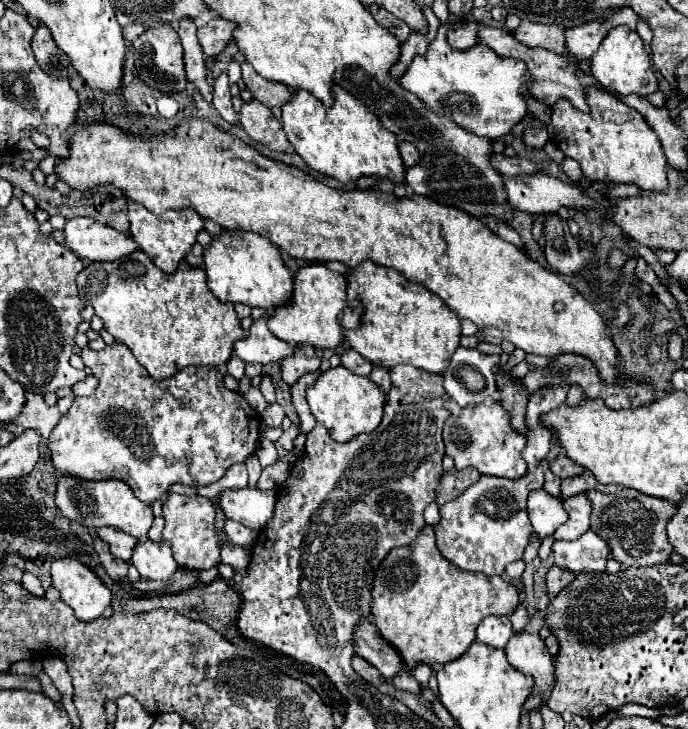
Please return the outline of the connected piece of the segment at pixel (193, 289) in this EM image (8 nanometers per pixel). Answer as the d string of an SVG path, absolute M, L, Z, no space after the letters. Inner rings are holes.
M140 250L132 252L114 262L92 262L86 266L78 278L78 292L82 298L94 306L96 316L102 318L104 328L122 344L126 344L134 358L150 372L154 380L164 380L174 376L186 366L220 366L232 356L234 342L246 336L240 326L240 318L234 312L234 304L220 302L206 284L206 272L202 268L192 268L182 260L174 274L166 274L154 266L154 262Z

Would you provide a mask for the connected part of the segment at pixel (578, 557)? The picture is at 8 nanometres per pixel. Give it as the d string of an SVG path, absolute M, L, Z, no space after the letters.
M588 530L574 542L556 540L552 546L552 556L556 566L566 568L572 574L596 574L604 572L604 566L608 562L608 548L606 542L602 542L592 530Z

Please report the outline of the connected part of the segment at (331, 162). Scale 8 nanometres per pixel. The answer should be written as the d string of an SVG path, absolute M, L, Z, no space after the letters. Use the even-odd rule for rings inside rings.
M334 88L334 104L324 108L320 100L314 100L310 92L298 90L288 104L282 106L282 124L284 132L294 146L294 150L304 158L304 162L330 178L350 184L362 176L388 178L394 184L406 184L404 164L398 152L396 136L386 132L378 118L354 96Z

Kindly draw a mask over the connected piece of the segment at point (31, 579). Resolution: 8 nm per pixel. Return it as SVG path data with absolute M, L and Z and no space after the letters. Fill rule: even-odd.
M24 572L24 578L22 578L22 586L32 594L32 596L44 596L44 588L40 584L40 580L34 576L34 574L28 574Z

